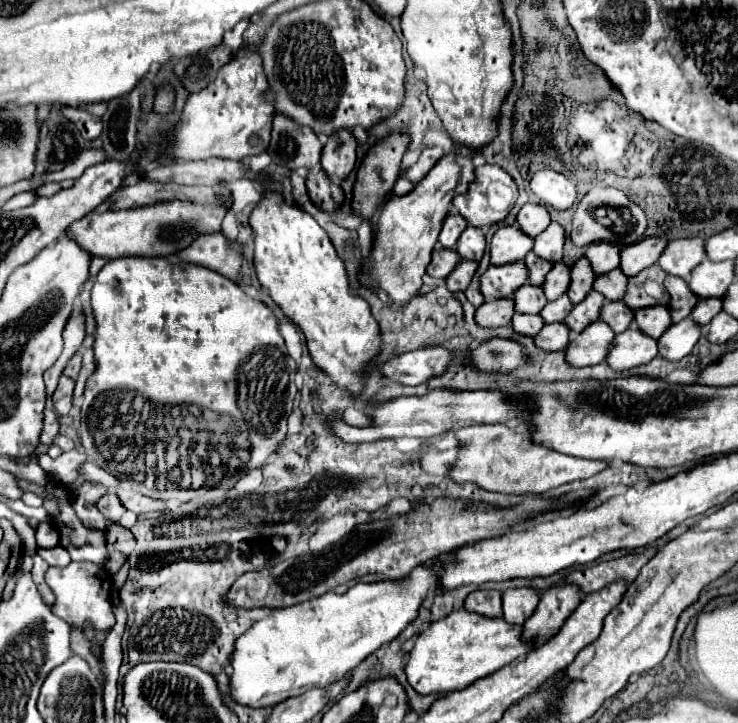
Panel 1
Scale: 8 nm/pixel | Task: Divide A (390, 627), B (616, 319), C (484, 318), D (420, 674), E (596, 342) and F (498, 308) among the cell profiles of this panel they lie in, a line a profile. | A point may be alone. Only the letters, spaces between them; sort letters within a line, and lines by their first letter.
A
B
C F
D
E

